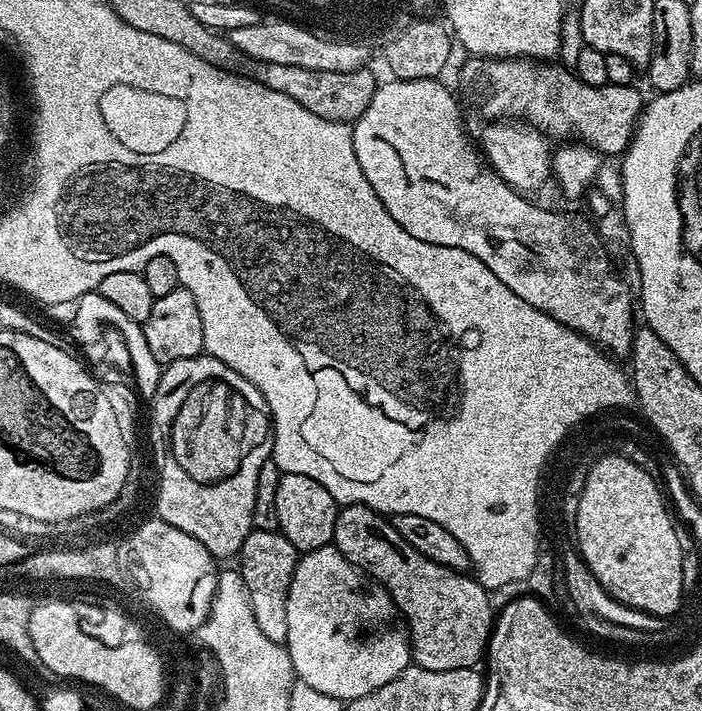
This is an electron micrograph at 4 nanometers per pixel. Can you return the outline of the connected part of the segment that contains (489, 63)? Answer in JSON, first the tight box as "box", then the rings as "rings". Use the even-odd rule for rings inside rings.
{"box":[460,58,646,158],"rings":[[[468,58],[460,76],[465,86],[472,91],[481,114],[488,116],[484,118],[519,118],[543,132],[545,137],[575,138],[605,157],[612,156],[608,158],[619,157],[627,151],[646,103],[645,97],[640,97],[639,90],[632,84],[606,83],[601,88],[586,86],[569,69],[556,62],[537,62],[527,58]]]}

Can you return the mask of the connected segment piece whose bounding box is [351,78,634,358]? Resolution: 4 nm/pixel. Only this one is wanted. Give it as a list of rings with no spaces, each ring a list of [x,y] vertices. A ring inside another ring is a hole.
[[[389,79],[389,84],[381,83],[377,87],[370,104],[365,112],[358,117],[351,125],[352,141],[354,142],[354,154],[358,154],[358,166],[362,166],[362,174],[366,174],[366,182],[378,194],[382,206],[390,210],[390,218],[406,230],[406,234],[414,234],[414,238],[422,238],[422,242],[430,242],[438,246],[450,246],[458,250],[466,250],[466,254],[474,254],[478,259],[490,269],[495,276],[506,285],[522,302],[530,302],[542,314],[554,318],[562,326],[572,328],[575,332],[585,336],[592,341],[597,348],[611,354],[613,357],[627,357],[632,351],[632,308],[634,312],[634,296],[628,293],[628,288],[616,277],[616,272],[612,269],[610,261],[604,257],[604,252],[600,249],[600,240],[596,237],[596,232],[580,216],[567,216],[564,212],[551,212],[548,208],[539,208],[536,204],[531,204],[531,199],[525,198],[515,188],[511,188],[501,176],[493,172],[491,164],[487,163],[478,151],[477,145],[468,141],[468,136],[464,133],[464,124],[460,121],[460,108],[456,105],[456,100],[452,97],[452,92],[444,84],[439,84],[439,79],[430,80],[398,80]]]

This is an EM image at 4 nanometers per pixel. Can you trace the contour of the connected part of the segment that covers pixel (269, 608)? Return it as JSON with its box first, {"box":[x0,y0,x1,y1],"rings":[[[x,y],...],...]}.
{"box":[238,528,298,644],"rings":[[[256,528],[242,542],[238,553],[238,571],[249,592],[250,606],[253,607],[258,627],[275,644],[284,644],[288,638],[286,626],[286,602],[290,594],[290,582],[294,578],[298,553],[285,536],[277,531]]]}

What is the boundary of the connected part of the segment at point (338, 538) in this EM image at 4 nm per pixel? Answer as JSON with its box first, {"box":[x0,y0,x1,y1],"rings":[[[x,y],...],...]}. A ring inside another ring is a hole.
{"box":[332,504,494,670],"rings":[[[350,504],[337,511],[332,544],[357,570],[364,574],[369,572],[380,583],[377,585],[392,599],[395,611],[404,615],[404,620],[408,623],[407,631],[410,633],[415,667],[426,670],[476,668],[479,660],[481,663],[485,659],[494,627],[494,608],[492,612],[492,604],[488,601],[489,589],[483,588],[479,580],[463,571],[448,569],[423,557],[398,534],[389,517],[364,504]]]}

